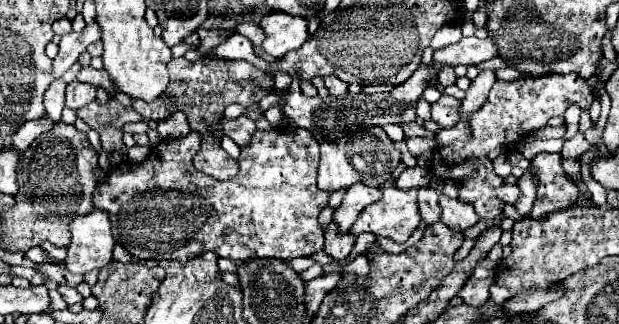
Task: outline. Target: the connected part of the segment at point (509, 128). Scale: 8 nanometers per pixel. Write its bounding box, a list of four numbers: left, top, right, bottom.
[431,73,593,219]

